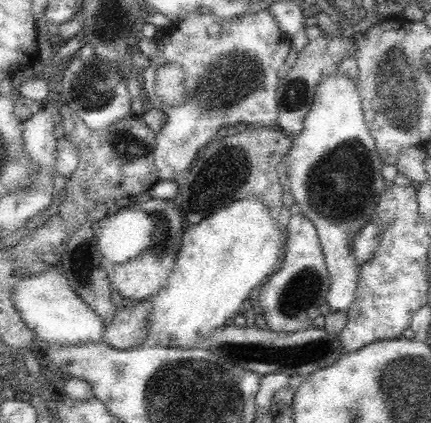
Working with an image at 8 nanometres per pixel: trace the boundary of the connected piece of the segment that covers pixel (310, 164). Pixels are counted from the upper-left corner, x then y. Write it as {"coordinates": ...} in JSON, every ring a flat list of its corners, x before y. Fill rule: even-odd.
{"coordinates":[[335,71,317,86,313,104,306,115,302,132,292,137,292,146,285,156,289,187,295,202,301,206,299,212,314,225,325,256,330,286,325,298,331,311,346,313,353,300,357,300,357,282,360,265,353,257,353,238,365,223,371,221,373,210,386,192,387,182,382,178,384,163,379,157,376,143,364,120,363,103,353,79]]}

